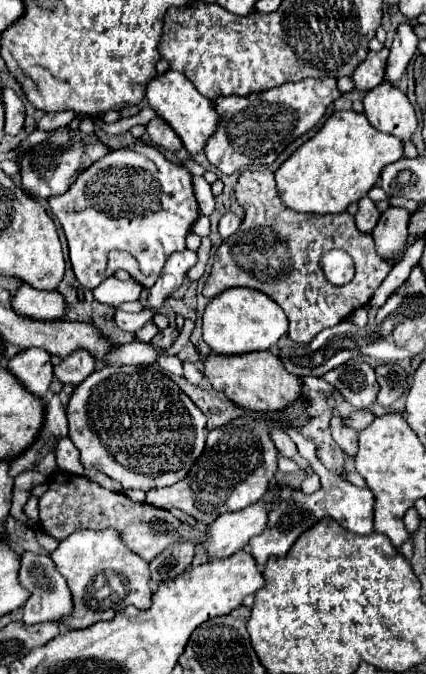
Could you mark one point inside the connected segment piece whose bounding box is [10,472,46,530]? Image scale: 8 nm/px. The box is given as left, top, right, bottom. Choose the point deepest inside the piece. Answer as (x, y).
(23, 483)

